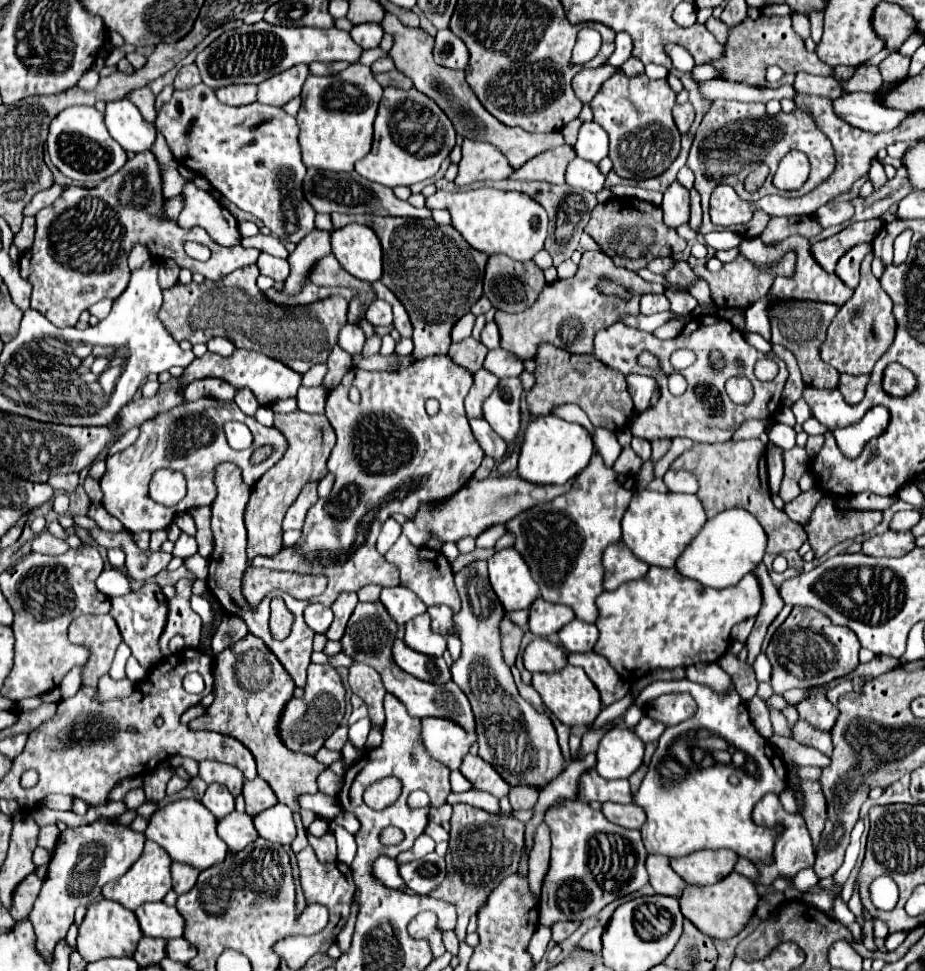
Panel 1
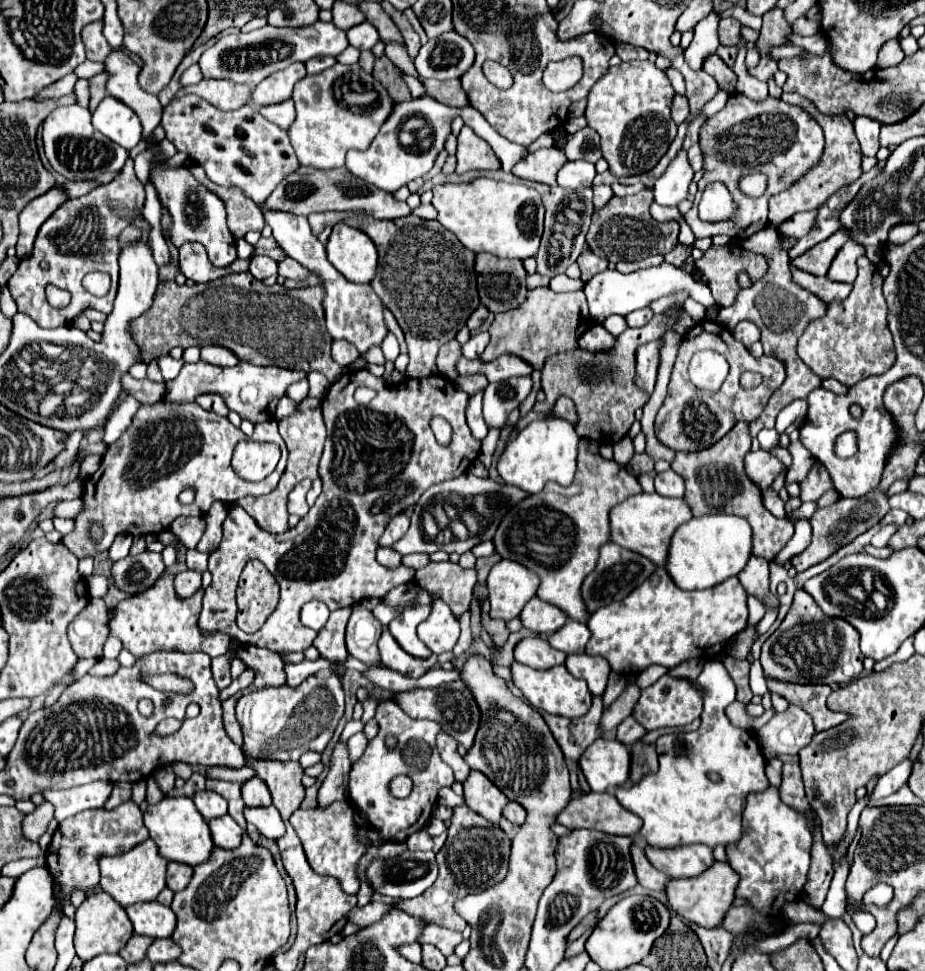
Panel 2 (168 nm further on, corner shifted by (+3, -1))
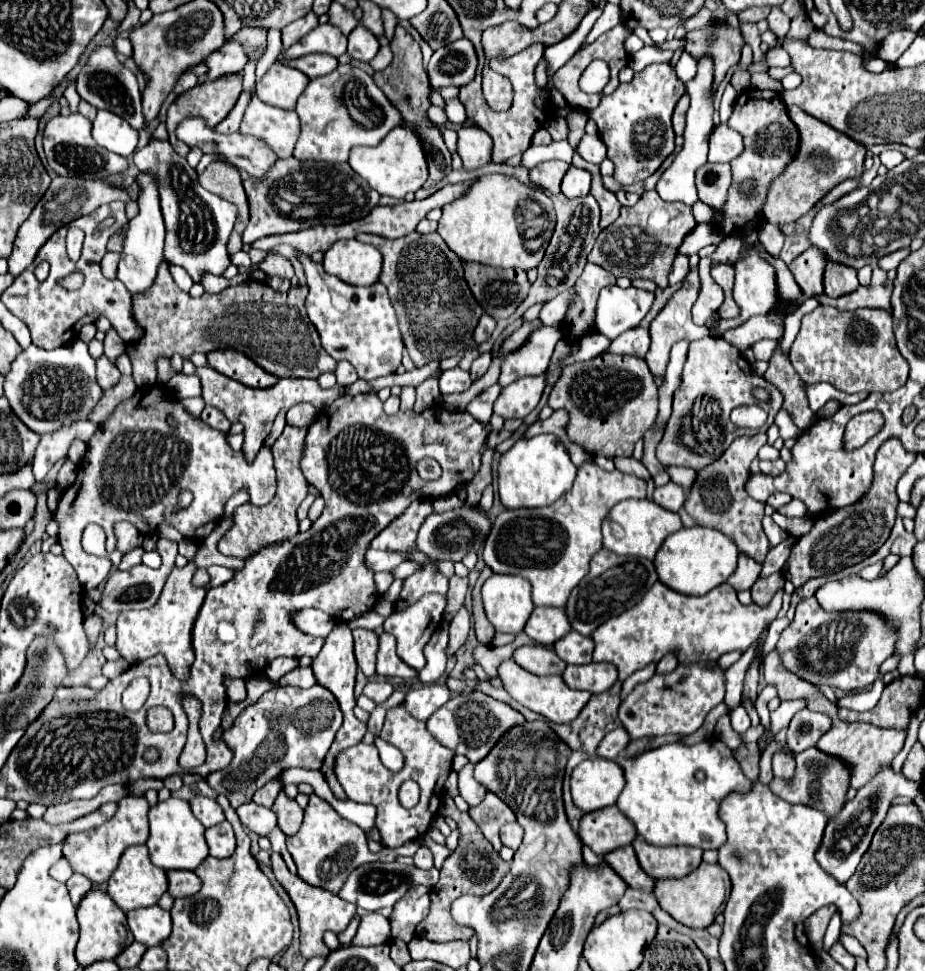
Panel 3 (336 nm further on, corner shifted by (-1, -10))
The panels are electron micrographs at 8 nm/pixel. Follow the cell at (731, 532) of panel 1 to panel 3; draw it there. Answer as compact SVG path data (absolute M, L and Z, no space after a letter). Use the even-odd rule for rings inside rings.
M692 526L680 528L678 532L670 534L664 540L660 550L656 552L654 566L660 582L666 584L668 588L688 596L702 596L728 580L728 576L736 570L738 554L740 552L736 550L736 544L720 530L706 526Z

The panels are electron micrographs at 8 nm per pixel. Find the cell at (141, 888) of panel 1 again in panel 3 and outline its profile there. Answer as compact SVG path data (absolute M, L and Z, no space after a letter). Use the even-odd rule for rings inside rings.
M136 844L136 846L130 846L124 850L118 868L108 878L106 892L124 912L128 912L128 910L142 908L142 906L154 906L160 900L160 896L166 892L166 888L168 888L166 872L150 862L148 848L144 844Z

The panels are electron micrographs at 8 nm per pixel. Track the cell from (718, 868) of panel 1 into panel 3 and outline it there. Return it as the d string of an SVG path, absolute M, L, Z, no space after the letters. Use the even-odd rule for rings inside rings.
M636 838L632 848L642 870L654 880L682 878L702 862L702 850L694 846L648 846L648 842Z

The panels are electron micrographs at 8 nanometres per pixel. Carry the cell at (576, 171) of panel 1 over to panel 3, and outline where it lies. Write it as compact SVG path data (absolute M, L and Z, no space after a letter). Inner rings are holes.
M570 166L562 180L562 194L568 198L580 198L590 192L590 172Z

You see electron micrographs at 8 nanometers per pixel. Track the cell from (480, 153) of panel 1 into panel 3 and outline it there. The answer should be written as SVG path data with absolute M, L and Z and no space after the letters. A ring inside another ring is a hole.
M464 124L458 130L458 154L464 162L464 170L476 170L490 162L492 138L474 124Z

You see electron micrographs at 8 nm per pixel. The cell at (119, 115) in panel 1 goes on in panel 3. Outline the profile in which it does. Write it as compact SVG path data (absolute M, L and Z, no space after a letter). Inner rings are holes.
M98 110L92 122L92 138L106 150L124 158L132 156L138 144L138 132L128 122L124 122L124 118L108 110Z

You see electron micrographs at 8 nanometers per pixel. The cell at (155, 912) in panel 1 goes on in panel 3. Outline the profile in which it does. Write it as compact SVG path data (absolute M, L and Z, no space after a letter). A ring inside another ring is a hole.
M160 906L136 908L136 910L130 910L126 916L134 938L148 948L158 946L164 938L168 938L172 930L170 912L162 910Z

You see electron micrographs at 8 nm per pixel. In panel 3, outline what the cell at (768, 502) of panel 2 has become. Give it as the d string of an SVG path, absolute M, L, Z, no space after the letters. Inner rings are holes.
M766 516L766 518L764 518L764 532L766 532L766 536L768 536L770 548L778 546L778 544L780 544L782 540L786 540L786 536L788 536L780 526L776 526L776 524L774 524L774 520L772 520L770 516Z

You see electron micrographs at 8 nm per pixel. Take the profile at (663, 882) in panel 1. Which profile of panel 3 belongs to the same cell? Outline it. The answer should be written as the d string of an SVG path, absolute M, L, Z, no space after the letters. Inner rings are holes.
M622 846L618 850L612 850L608 854L602 856L606 860L606 864L616 870L616 874L630 886L642 892L652 892L654 890L654 880L648 878L648 874L644 874L644 870L640 870L640 864L636 862L634 850L632 846Z

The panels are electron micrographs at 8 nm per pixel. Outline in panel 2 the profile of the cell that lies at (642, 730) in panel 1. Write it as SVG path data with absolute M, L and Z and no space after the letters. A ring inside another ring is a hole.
M634 717L624 719L616 729L616 739L622 741L624 745L632 745L632 743L640 741L644 735L646 735L646 729L640 723L636 723Z

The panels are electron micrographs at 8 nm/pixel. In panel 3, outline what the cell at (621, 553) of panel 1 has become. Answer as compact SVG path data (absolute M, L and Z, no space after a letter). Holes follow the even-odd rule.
M602 548L590 560L590 572L582 578L582 582L572 590L566 602L566 614L572 624L572 630L590 636L602 622L608 618L630 610L640 602L640 598L652 588L658 580L652 560L638 556L618 556L612 550Z

